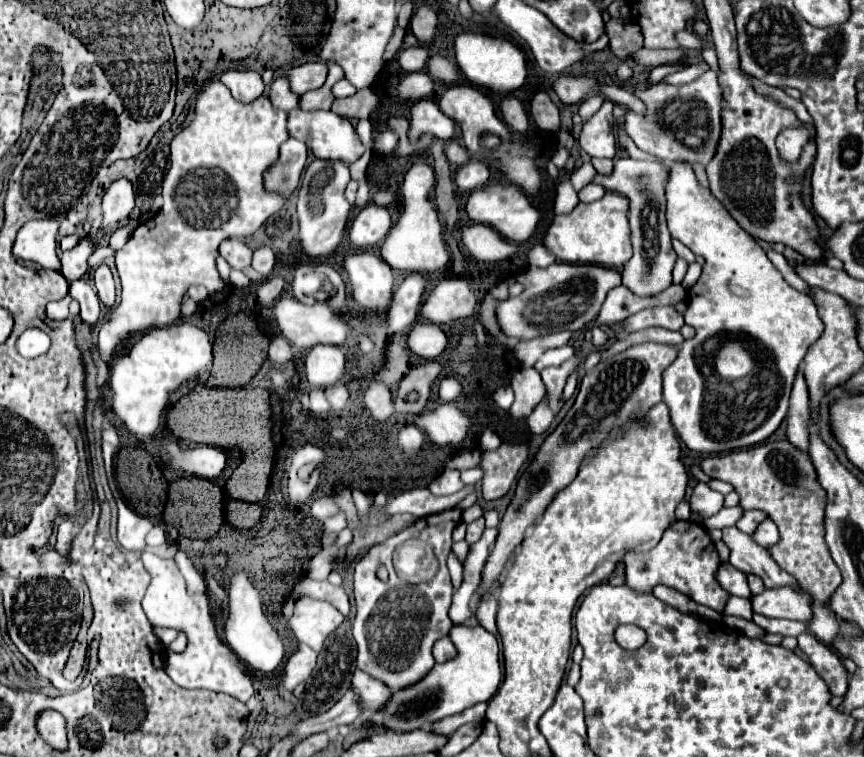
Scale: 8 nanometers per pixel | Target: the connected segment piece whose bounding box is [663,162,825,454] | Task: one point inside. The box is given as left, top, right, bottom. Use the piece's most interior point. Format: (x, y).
(729, 388)

